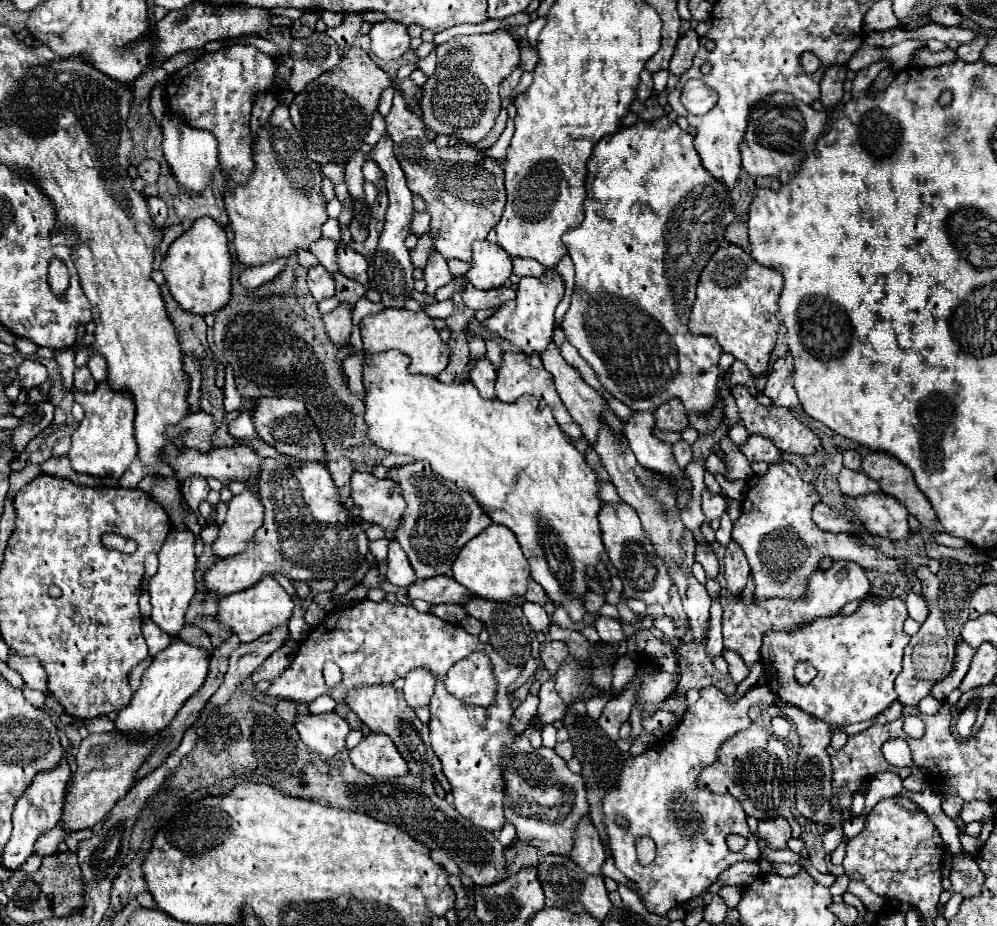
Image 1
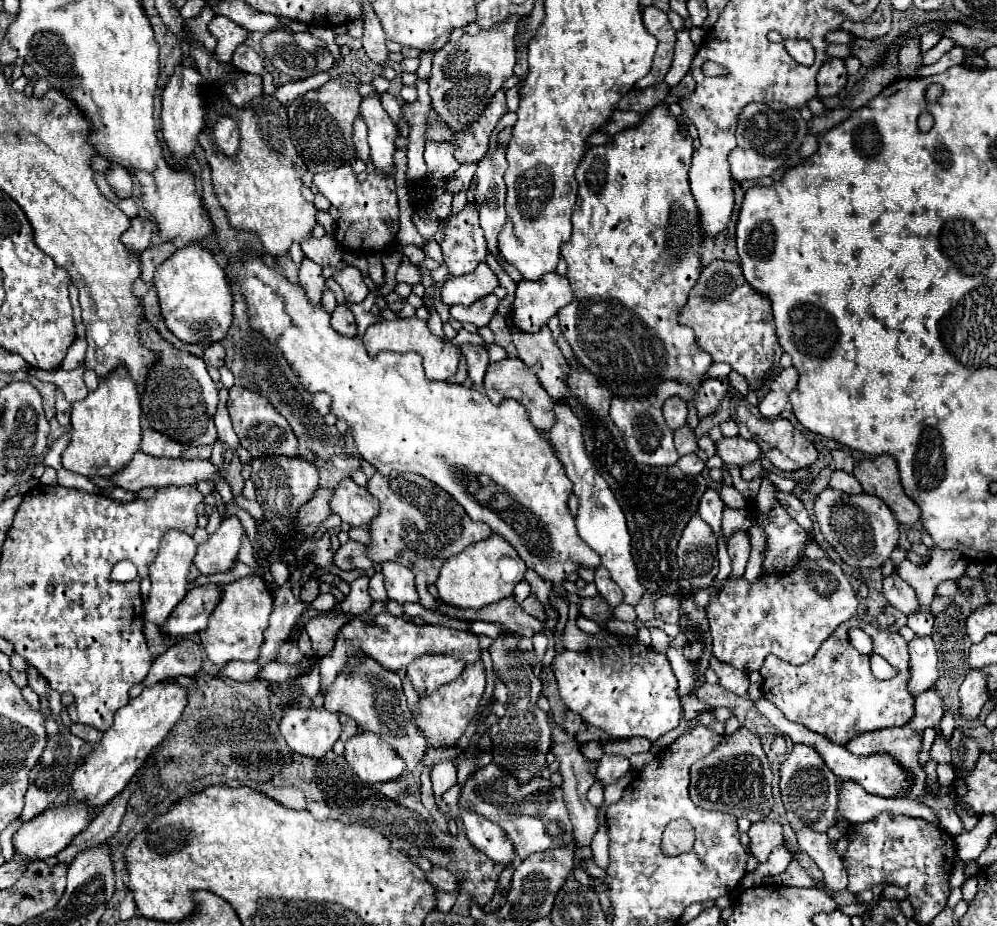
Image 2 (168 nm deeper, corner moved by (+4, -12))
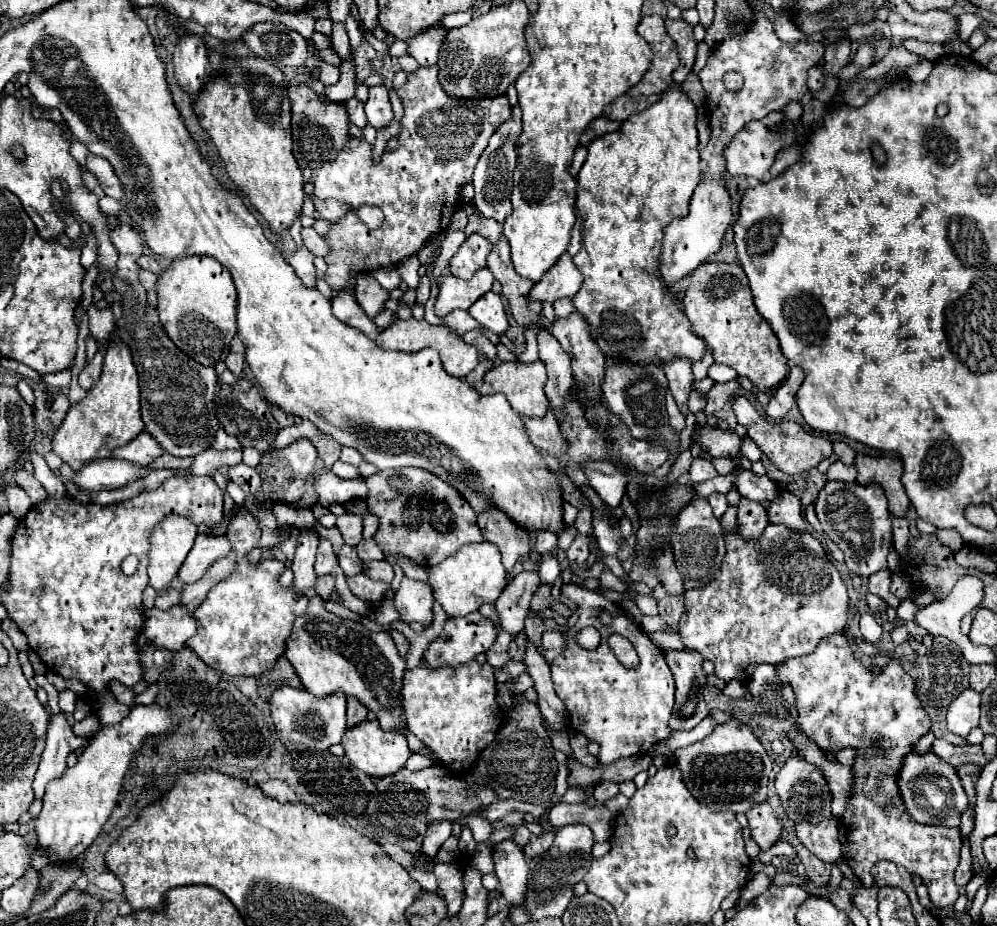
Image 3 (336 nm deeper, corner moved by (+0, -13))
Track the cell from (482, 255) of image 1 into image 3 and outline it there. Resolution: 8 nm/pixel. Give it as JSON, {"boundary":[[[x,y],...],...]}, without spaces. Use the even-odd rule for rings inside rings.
{"boundary":[[[483,268],[477,270],[477,274],[471,280],[461,280],[457,276],[445,276],[439,286],[437,302],[435,302],[435,314],[439,318],[447,316],[451,310],[467,310],[471,304],[475,304],[485,292],[489,292],[493,286],[493,274]]]}

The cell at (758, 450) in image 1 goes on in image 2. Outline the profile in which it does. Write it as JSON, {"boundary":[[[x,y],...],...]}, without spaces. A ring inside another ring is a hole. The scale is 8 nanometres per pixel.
{"boundary":[[[741,435],[737,437],[721,437],[715,443],[717,455],[723,459],[725,465],[737,465],[743,467],[745,463],[751,463],[755,459],[761,459],[761,449],[755,441],[743,439]]]}

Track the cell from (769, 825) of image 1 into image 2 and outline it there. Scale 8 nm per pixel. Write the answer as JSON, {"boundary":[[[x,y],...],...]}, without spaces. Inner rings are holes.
{"boundary":[[[765,817],[761,821],[751,823],[747,835],[751,841],[751,851],[759,863],[765,863],[769,853],[783,843],[781,823],[775,817]]]}

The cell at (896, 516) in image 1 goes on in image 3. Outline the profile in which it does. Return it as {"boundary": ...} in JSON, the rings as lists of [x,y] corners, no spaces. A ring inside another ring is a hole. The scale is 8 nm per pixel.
{"boundary":[[[827,482],[815,502],[817,518],[823,532],[845,554],[845,564],[859,576],[871,576],[887,568],[887,554],[893,544],[891,514],[887,510],[887,498],[881,486],[859,486],[843,482]]]}

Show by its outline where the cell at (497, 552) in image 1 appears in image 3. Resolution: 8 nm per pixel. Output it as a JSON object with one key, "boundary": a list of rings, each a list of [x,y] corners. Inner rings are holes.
{"boundary":[[[489,542],[463,546],[455,556],[429,568],[429,584],[433,588],[435,600],[443,606],[449,616],[467,616],[477,612],[481,604],[493,604],[503,592],[507,580],[507,570],[501,564],[501,552]]]}

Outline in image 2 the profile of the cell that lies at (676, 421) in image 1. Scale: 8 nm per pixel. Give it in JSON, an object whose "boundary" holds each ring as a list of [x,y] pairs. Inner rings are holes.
{"boundary":[[[677,395],[669,397],[665,403],[663,403],[663,415],[665,415],[665,421],[671,429],[677,429],[681,425],[687,423],[687,407],[685,407],[685,401]]]}

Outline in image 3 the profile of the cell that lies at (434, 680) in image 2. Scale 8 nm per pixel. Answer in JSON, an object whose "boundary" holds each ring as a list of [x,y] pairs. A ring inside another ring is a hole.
{"boundary":[[[473,612],[463,618],[449,618],[445,622],[441,636],[429,644],[423,660],[431,670],[437,670],[441,666],[461,666],[461,664],[475,660],[477,654],[487,652],[493,646],[495,636],[497,636],[497,632],[495,632],[493,624],[487,618],[483,618],[479,612]]]}

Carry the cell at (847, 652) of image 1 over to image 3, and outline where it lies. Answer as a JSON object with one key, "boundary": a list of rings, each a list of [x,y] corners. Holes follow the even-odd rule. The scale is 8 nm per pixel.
{"boundary":[[[845,632],[831,634],[829,638],[823,638],[813,654],[801,656],[801,658],[783,660],[783,662],[775,664],[779,682],[781,682],[781,684],[789,684],[789,686],[793,688],[793,694],[795,694],[795,708],[797,708],[797,720],[795,720],[795,722],[797,722],[797,726],[799,726],[801,730],[805,730],[805,734],[809,734],[809,738],[813,738],[815,744],[819,744],[821,748],[827,748],[827,750],[831,750],[831,752],[837,752],[837,750],[849,748],[849,746],[857,748],[857,760],[855,760],[855,764],[853,764],[853,772],[855,772],[855,778],[857,778],[857,786],[855,786],[853,798],[849,800],[849,810],[847,810],[847,812],[843,814],[843,818],[839,820],[839,838],[841,838],[841,846],[843,846],[843,858],[845,858],[845,862],[849,864],[849,868],[853,870],[853,874],[859,878],[859,882],[861,882],[865,888],[869,888],[871,882],[873,882],[871,868],[873,868],[877,862],[881,862],[881,860],[893,862],[893,864],[897,864],[897,866],[903,866],[911,876],[919,876],[919,878],[923,880],[923,884],[925,884],[927,890],[929,890],[929,898],[931,898],[931,902],[933,902],[935,908],[947,908],[947,906],[951,906],[951,904],[959,898],[957,884],[955,884],[955,880],[953,880],[953,872],[955,872],[955,868],[957,868],[957,864],[959,864],[959,850],[961,850],[961,844],[963,844],[961,832],[959,832],[959,828],[927,826],[927,824],[913,822],[913,820],[905,814],[905,808],[901,806],[901,798],[899,798],[899,794],[897,794],[897,770],[899,770],[899,766],[901,766],[901,758],[909,752],[909,746],[913,746],[913,742],[917,742],[917,738],[921,738],[921,734],[925,734],[925,732],[931,728],[931,720],[929,720],[927,712],[919,706],[919,698],[917,698],[915,692],[913,692],[913,688],[915,688],[913,678],[905,672],[901,658],[889,658],[887,666],[885,666],[879,674],[873,674],[871,670],[865,668],[865,664],[863,664],[859,658],[855,658],[855,654],[853,654],[853,644],[855,644],[855,642],[849,640],[849,638],[845,636]]]}

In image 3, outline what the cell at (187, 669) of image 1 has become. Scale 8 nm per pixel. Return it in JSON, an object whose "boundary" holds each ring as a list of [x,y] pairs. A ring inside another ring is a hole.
{"boundary":[[[137,704],[135,708],[131,708],[131,714],[123,722],[119,722],[117,726],[101,728],[95,738],[89,740],[77,764],[73,768],[67,768],[61,778],[49,782],[43,798],[43,810],[39,812],[35,822],[35,830],[37,844],[49,850],[51,862],[67,862],[85,854],[85,850],[99,836],[103,824],[111,816],[123,788],[125,772],[139,754],[141,746],[149,738],[165,734],[171,726],[173,718],[163,706]]]}

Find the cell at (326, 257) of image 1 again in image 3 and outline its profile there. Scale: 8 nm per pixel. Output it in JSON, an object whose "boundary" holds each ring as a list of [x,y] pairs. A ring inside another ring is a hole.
{"boundary":[[[303,228],[301,230],[301,238],[303,238],[303,244],[315,254],[315,256],[321,256],[321,258],[325,258],[327,254],[329,254],[329,244],[327,244],[327,240],[323,238],[323,236],[319,236],[313,228]]]}

